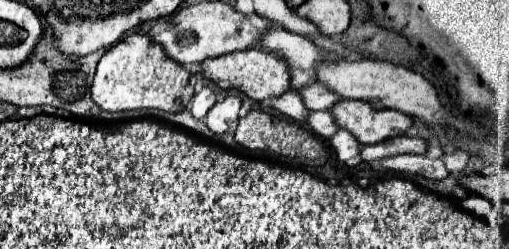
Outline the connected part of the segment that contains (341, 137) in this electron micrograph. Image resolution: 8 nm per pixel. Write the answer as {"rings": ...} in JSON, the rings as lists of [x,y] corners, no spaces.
{"rings":[[[339,129],[331,137],[331,145],[333,145],[333,149],[341,161],[349,161],[351,157],[359,155],[359,151],[361,151],[361,143],[353,135],[345,133],[345,129]]]}

